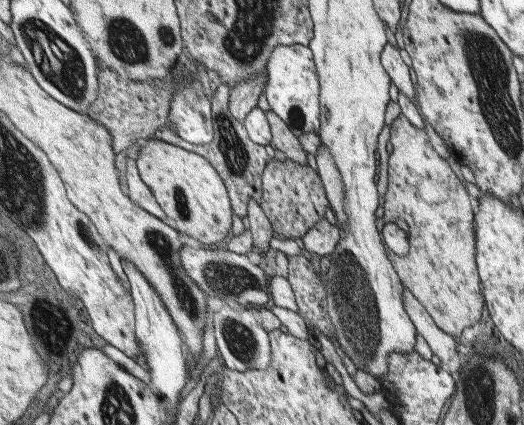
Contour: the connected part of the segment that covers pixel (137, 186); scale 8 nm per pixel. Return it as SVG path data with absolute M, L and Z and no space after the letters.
M128 158L128 167L125 168L124 173L125 176L127 176L128 195L132 197L138 205L153 214L153 216L157 216L159 220L165 222L168 214L159 204L157 197L151 188L149 188L149 185L145 184L138 169L138 162L134 158Z

